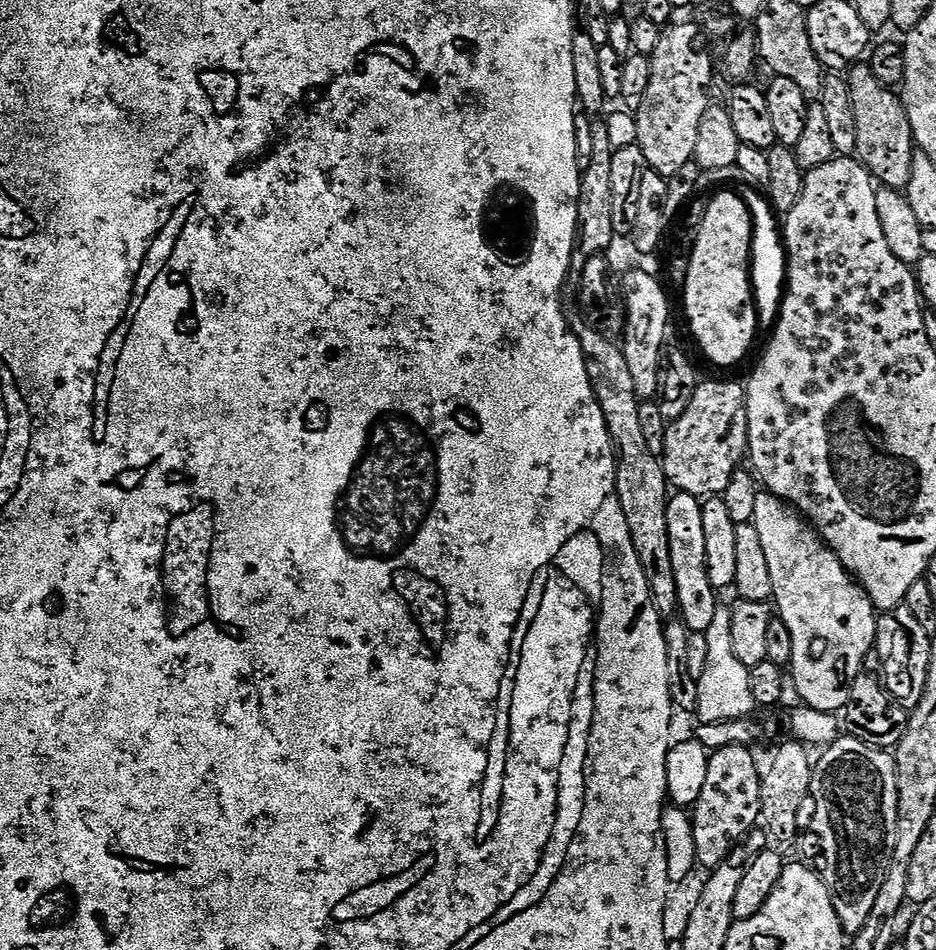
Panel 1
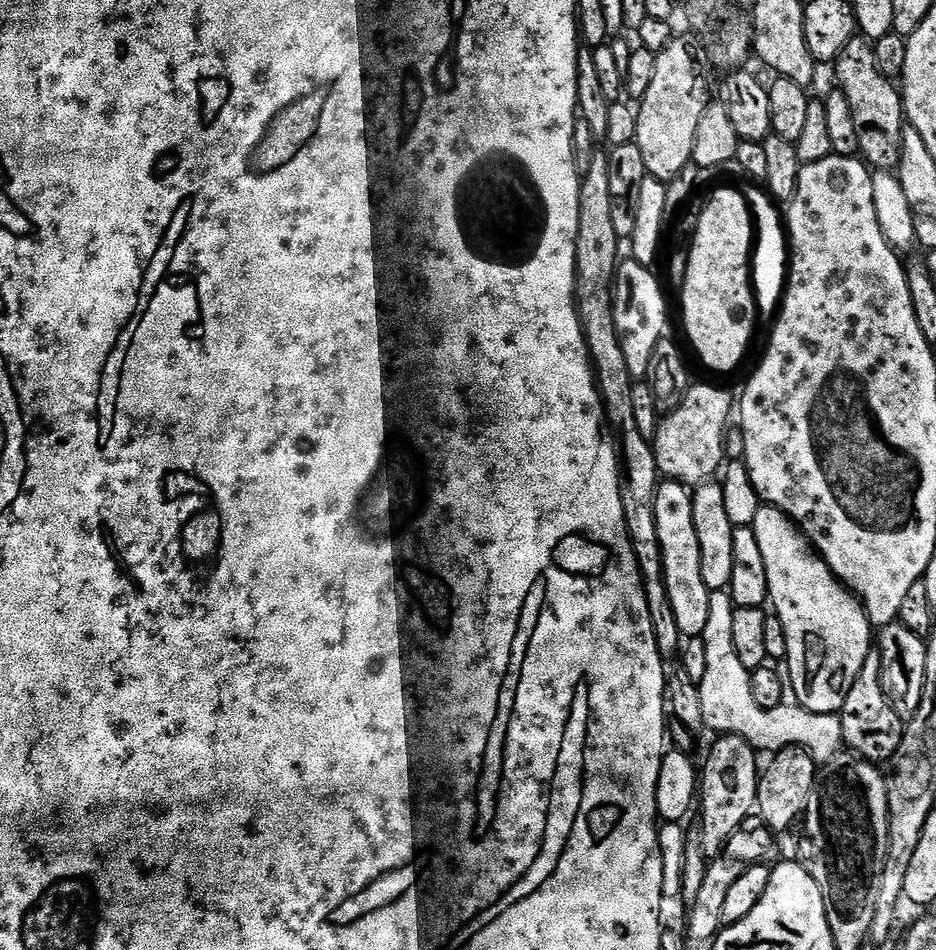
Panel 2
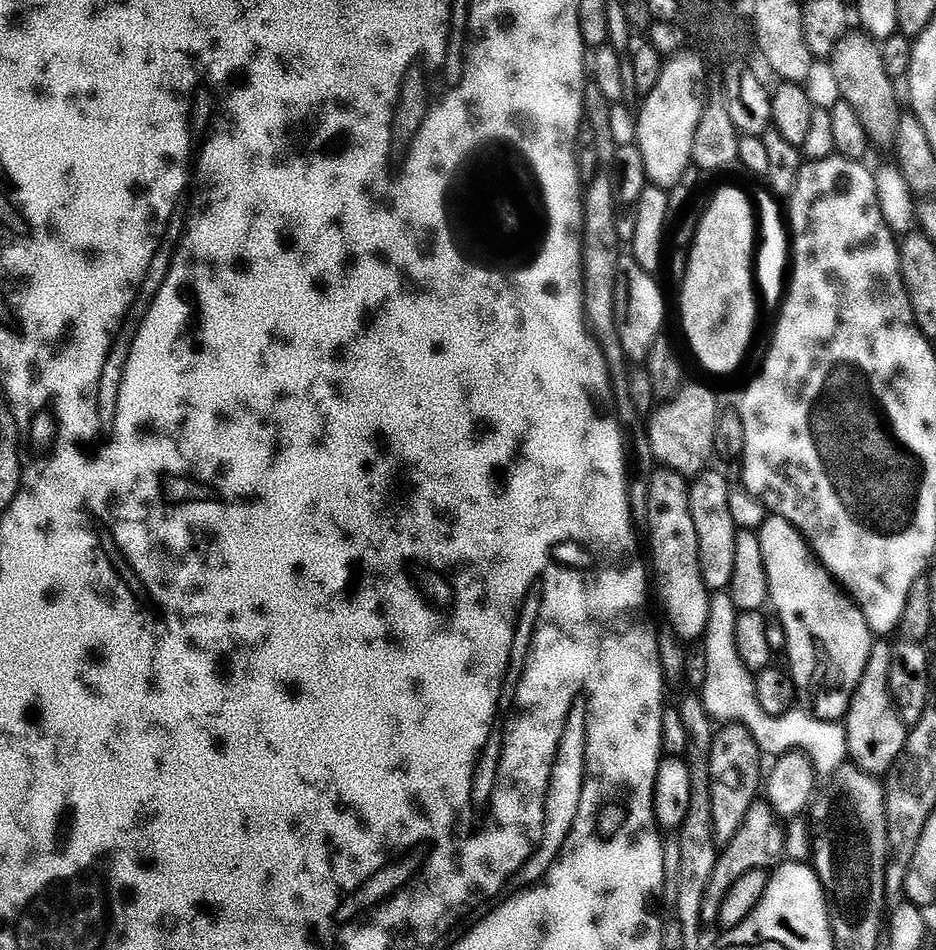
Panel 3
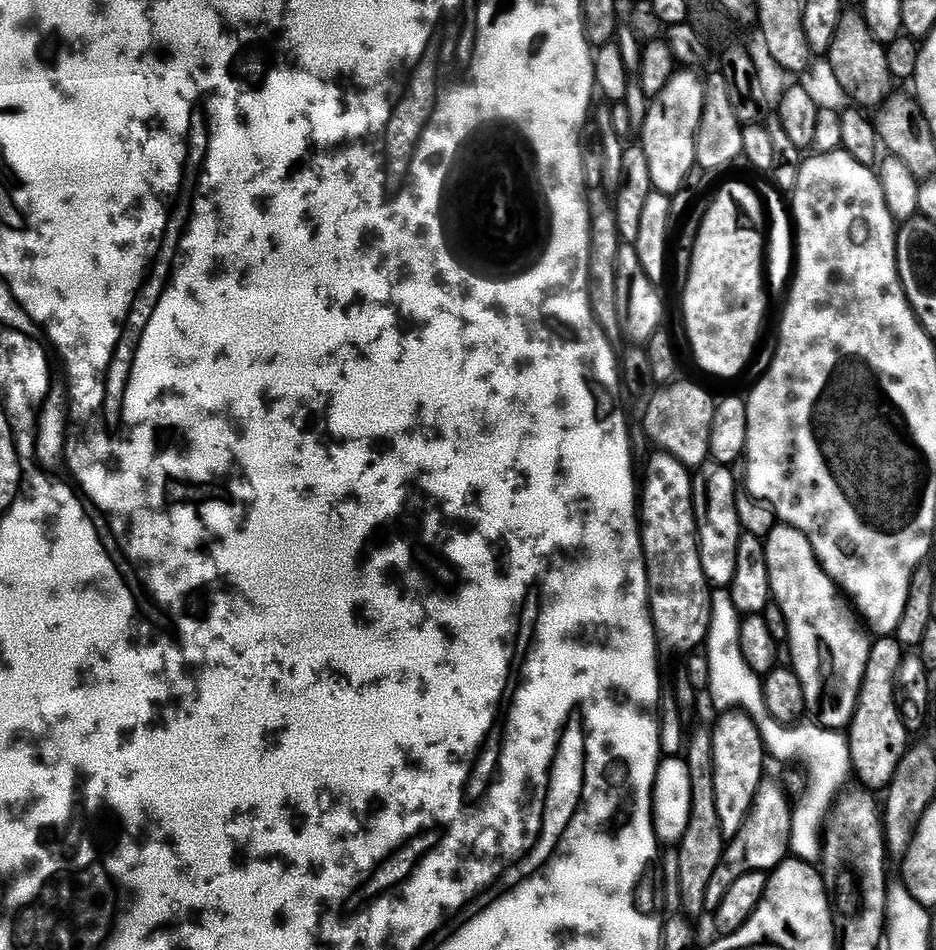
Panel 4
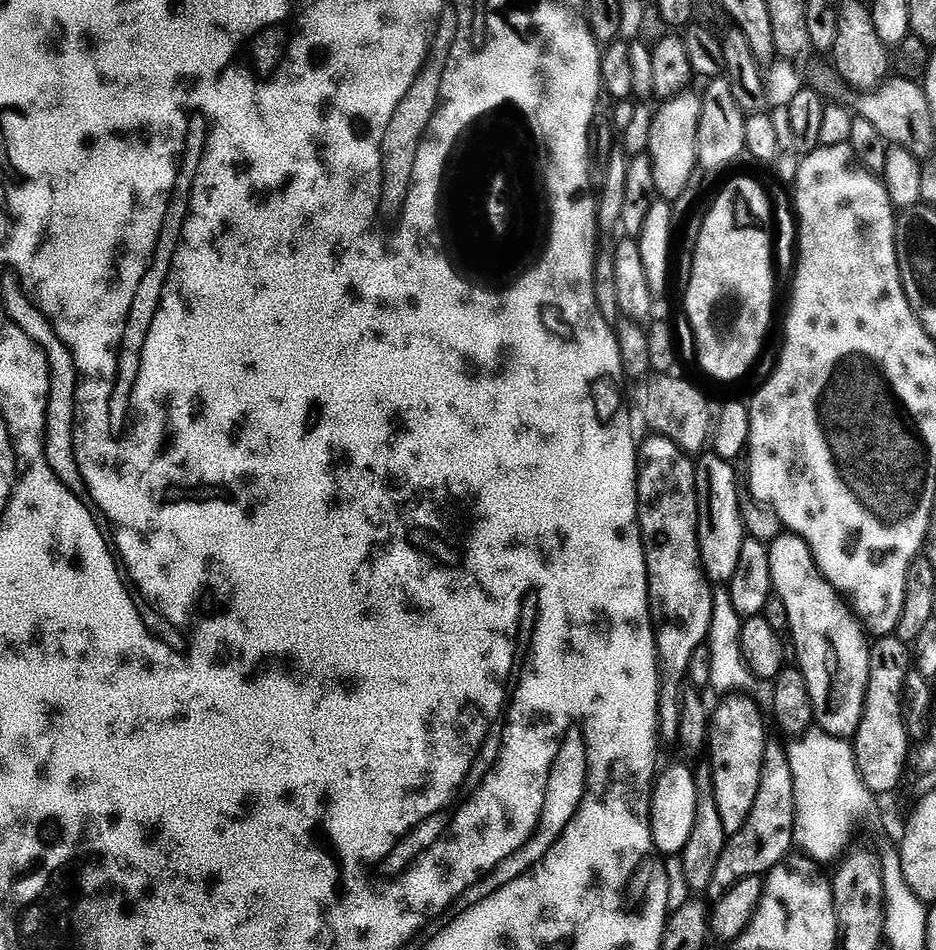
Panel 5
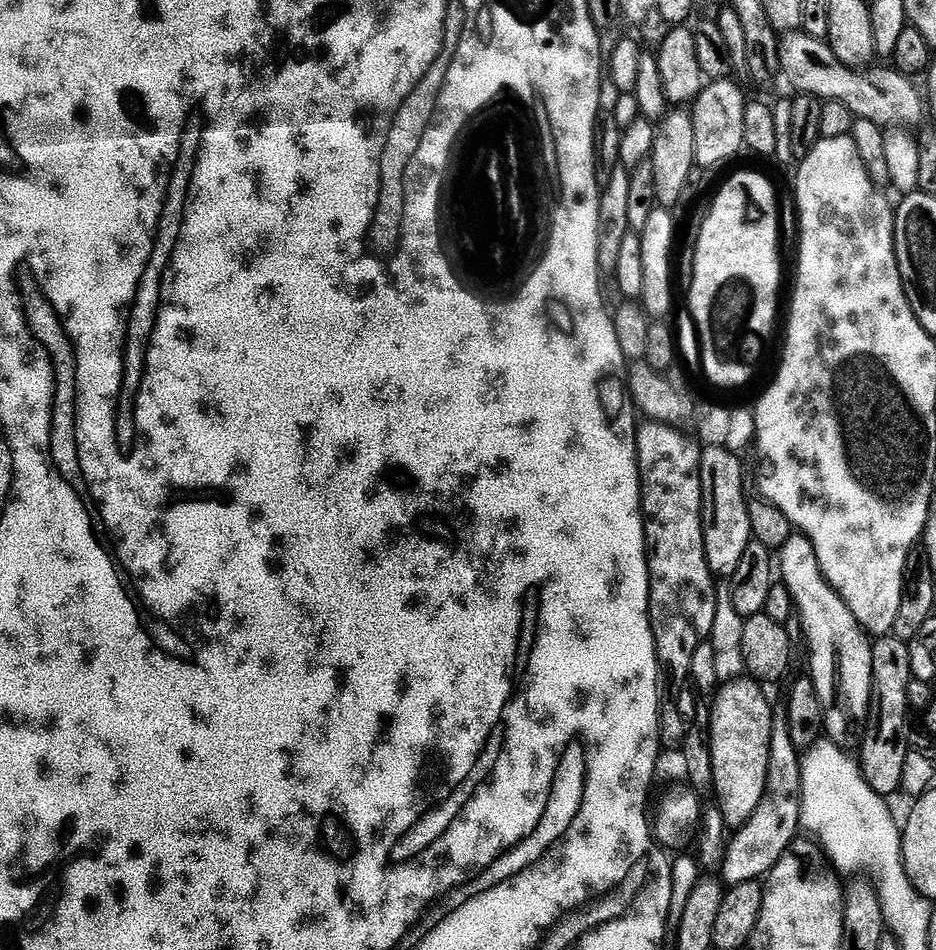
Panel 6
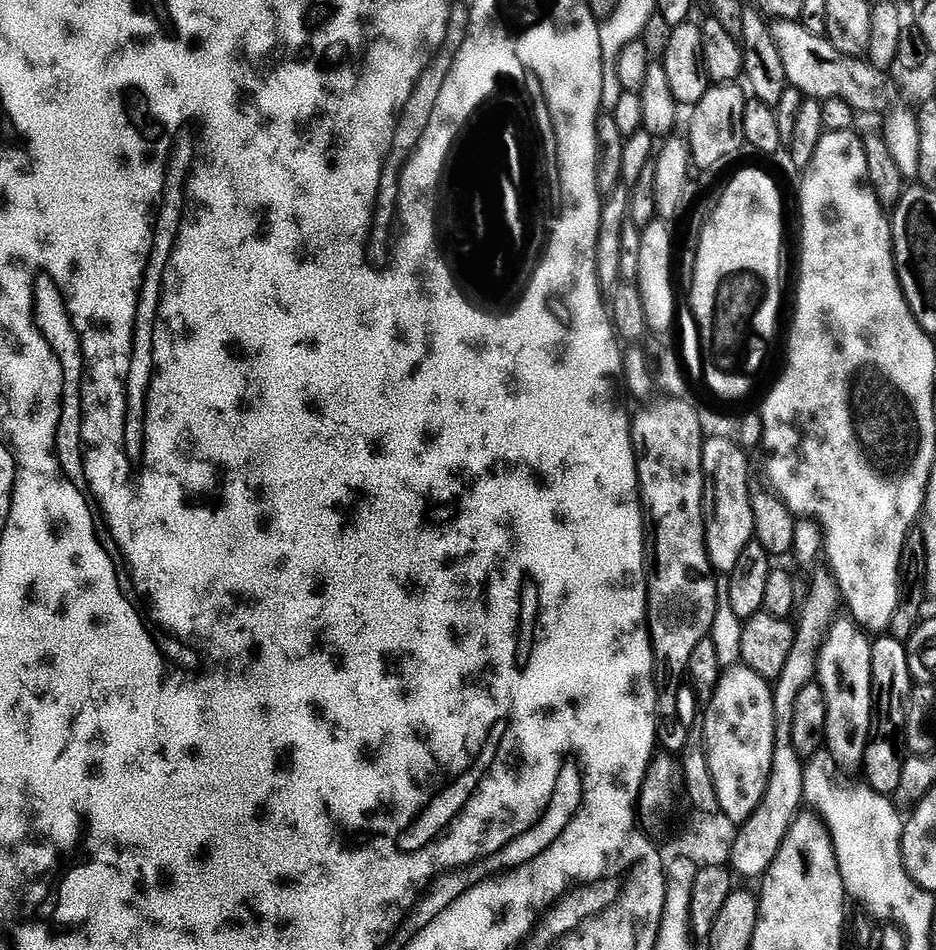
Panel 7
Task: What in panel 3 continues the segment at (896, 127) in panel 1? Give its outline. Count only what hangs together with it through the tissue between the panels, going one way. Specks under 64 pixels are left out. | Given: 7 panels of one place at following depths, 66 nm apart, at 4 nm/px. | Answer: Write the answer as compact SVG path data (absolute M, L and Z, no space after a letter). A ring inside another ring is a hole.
M863 30L849 31L832 51L831 64L832 80L840 91L839 99L843 103L854 106L854 114L858 114L858 122L862 122L868 139L876 146L891 145L897 133L894 127L894 121L898 116L898 111L896 112L897 85L886 74L886 66L882 66L880 44Z

